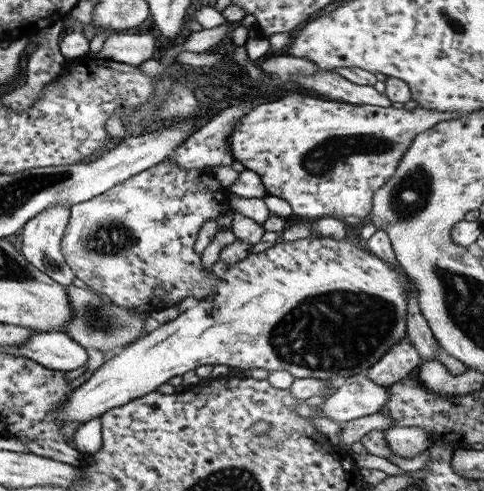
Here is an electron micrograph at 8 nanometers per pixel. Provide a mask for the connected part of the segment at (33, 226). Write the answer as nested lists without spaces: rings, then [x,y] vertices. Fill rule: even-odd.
[[[52,205],[40,213],[36,213],[32,219],[28,219],[22,228],[22,244],[19,253],[28,261],[32,267],[42,271],[44,275],[52,278],[58,285],[67,286],[72,283],[75,277],[73,271],[64,262],[61,255],[60,239],[64,233],[68,216],[70,215],[70,205]]]

